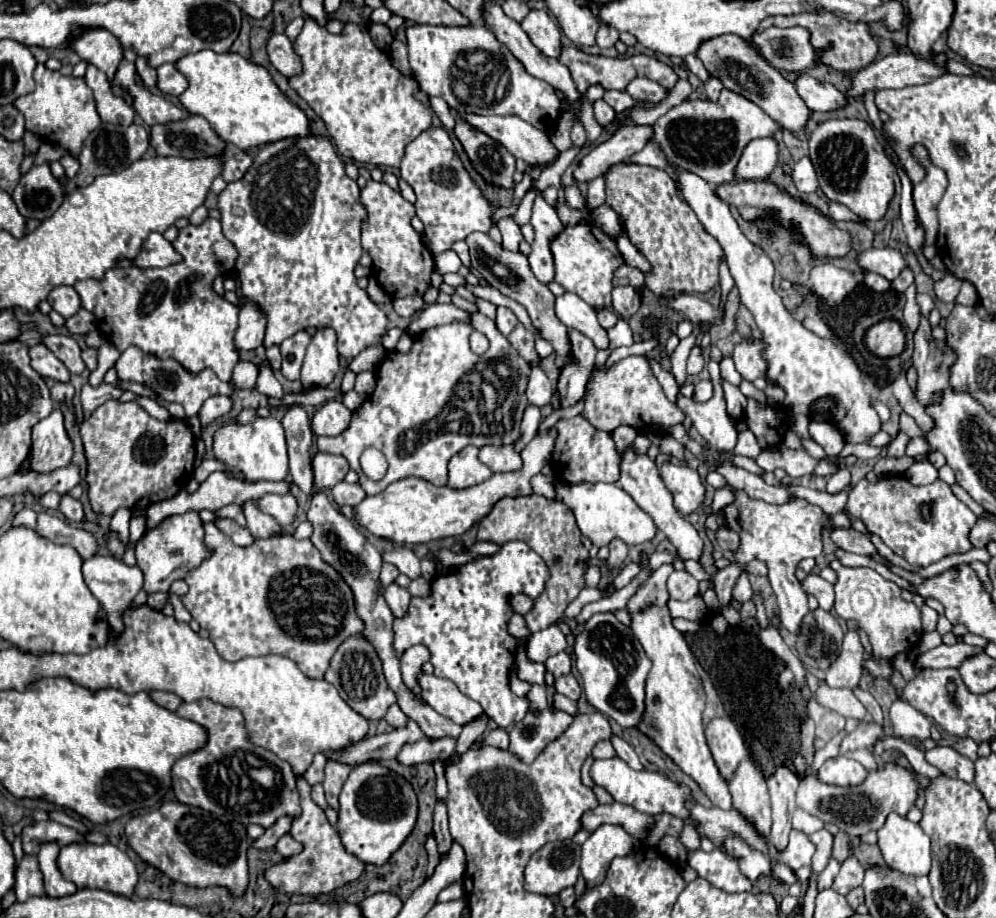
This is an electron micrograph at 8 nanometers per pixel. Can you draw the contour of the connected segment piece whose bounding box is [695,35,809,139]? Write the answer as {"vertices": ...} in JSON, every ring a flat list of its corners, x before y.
{"vertices":[[719,35,719,39,707,39,703,47,695,53,711,77,717,77,725,89,731,89,755,105,759,105,769,117,773,117,781,129,789,129,805,139,805,123,809,119,809,109,803,99,797,95,791,81,787,81,775,67,771,67,755,47,751,47,739,35]]}

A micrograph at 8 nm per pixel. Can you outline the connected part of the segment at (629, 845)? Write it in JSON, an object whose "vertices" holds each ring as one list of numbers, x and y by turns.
{"vertices":[[605,823,597,827,589,839,581,845,581,873,587,885,597,885,603,881,609,863,615,857,625,857,633,851,635,839,619,825]]}

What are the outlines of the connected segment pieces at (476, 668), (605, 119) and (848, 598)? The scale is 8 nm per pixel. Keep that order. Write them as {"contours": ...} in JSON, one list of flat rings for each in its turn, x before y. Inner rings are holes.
{"contours":[[[507,541,491,557,479,557,467,565,457,567,453,573,447,573,443,577,433,577,431,595,427,599,413,597,409,613,403,619,395,619,393,623,395,651,397,655,401,655,405,649,417,643,429,647,431,663,435,667,437,677,453,681,459,687,459,691,471,697,473,701,477,701,499,727,509,727,513,723,519,723,523,715,529,711,529,701,517,697,509,689,509,669,515,659,515,639,507,633,507,621,513,615,507,599,509,595,515,593,525,593,533,599,543,591,547,579,549,571,543,559,527,543]],[[599,99,599,101,593,103,593,111,595,111,597,123,601,123,601,125,609,125,609,123,613,123,617,119,615,111,603,99]],[[833,559,829,567,837,573,835,613,845,621,855,619,873,645,873,657,865,661,865,669,875,677,889,677,891,657,901,651,913,651,921,639,921,611,915,603,907,603,901,597,901,587,883,579,869,567,845,567,839,559]]]}

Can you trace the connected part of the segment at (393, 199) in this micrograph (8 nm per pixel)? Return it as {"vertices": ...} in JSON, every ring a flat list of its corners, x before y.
{"vertices":[[373,179,367,181,367,185,361,189,359,203,363,203,363,207,367,211,367,217,361,223,361,245,373,259,373,273,375,273,379,285,385,289,385,293,391,299,401,299,407,295,425,295,425,291,431,287,431,273,435,271,435,263,433,263,433,253,425,247,419,233,411,227,411,219,415,217,413,203,405,201,401,197,401,193,391,189,387,183,373,181]]}

